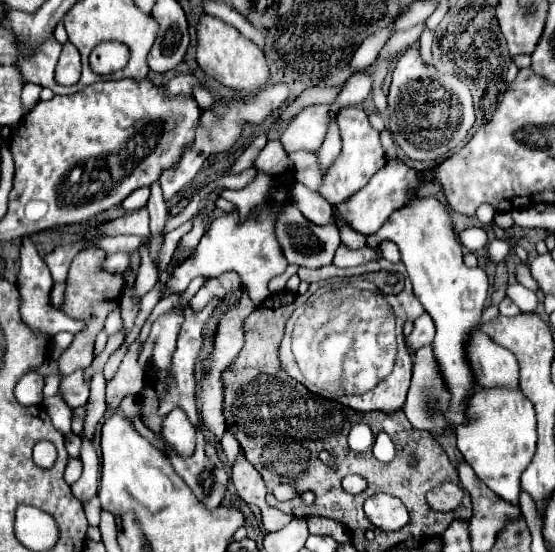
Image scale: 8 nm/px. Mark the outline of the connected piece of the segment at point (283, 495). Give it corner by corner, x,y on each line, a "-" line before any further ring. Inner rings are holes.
281,484
273,490
274,496
280,501
288,501
298,496
299,493
289,484

